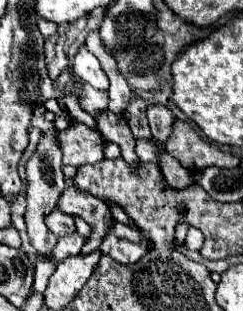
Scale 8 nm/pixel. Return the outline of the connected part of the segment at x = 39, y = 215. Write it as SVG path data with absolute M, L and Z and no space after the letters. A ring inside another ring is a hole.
M51 129L47 135L43 135L35 155L27 163L27 213L25 213L25 223L27 223L27 233L29 233L33 247L43 257L49 257L51 249L57 243L57 237L45 225L45 217L47 217L47 213L51 213L51 209L57 207L57 201L59 201L59 197L65 189L65 177L63 177L63 171L61 171L61 153L59 153L55 135L57 135L57 129Z

